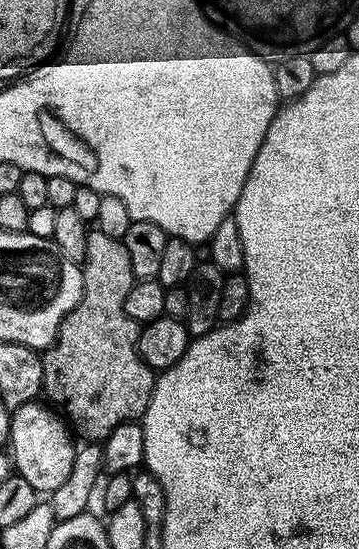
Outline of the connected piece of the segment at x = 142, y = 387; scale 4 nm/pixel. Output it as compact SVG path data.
M98 229L90 230L89 236L87 237L87 253L85 254L85 262L83 264L83 274L85 276L85 288L81 294L81 299L77 302L77 307L71 309L71 313L67 313L67 317L61 322L61 328L57 330L56 341L53 342L52 347L44 352L41 361L43 377L45 378L43 395L44 398L48 400L48 402L52 404L52 406L56 408L66 420L68 420L71 424L72 430L76 432L78 436L80 436L79 434L82 435L82 440L103 441L119 425L132 423L140 420L142 416L144 416L147 405L151 401L151 393L153 392L153 384L155 382L155 372L152 367L149 367L143 362L140 353L137 351L139 324L137 324L131 317L127 317L127 313L123 309L123 301L127 301L127 293L131 293L131 289L135 282L133 270L131 269L131 257L127 257L127 249L125 248L124 242L115 237L109 237Z

